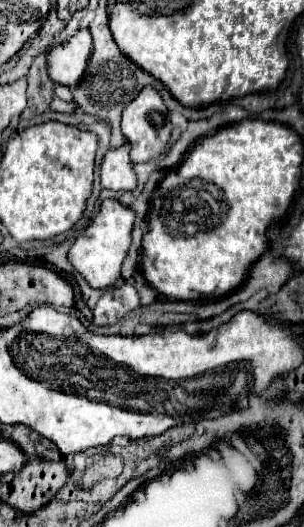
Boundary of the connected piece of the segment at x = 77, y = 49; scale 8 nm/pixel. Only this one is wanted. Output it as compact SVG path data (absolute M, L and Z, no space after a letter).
M80 29L70 41L58 45L48 53L48 71L54 83L70 89L78 87L92 55L92 35L88 29Z

